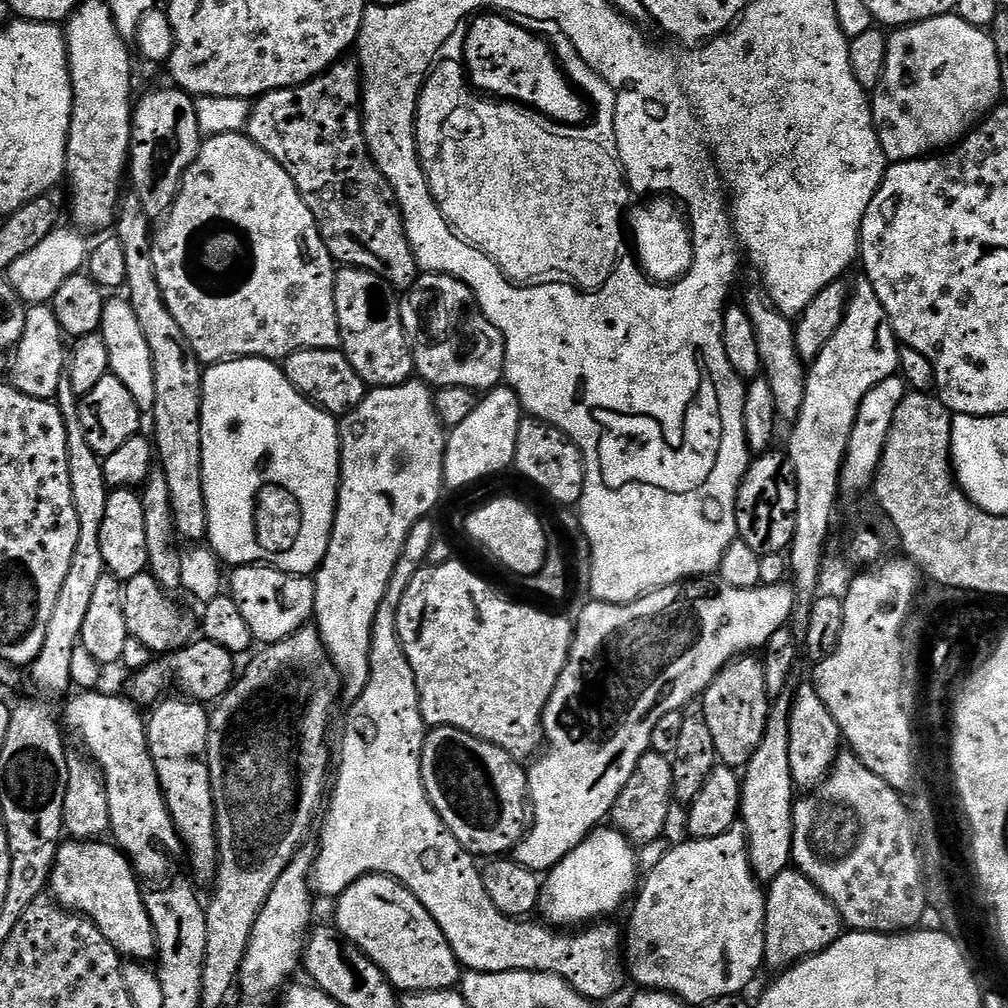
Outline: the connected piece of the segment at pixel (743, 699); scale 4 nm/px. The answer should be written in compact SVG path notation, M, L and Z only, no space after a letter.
M745 654L732 660L718 673L714 682L710 682L702 703L706 723L710 725L710 734L714 738L717 761L725 768L743 769L750 762L754 750L758 750L758 742L762 742L770 711L763 659Z

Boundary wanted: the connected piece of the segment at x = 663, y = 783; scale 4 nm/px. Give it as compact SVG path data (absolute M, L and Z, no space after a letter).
M651 750L634 766L634 774L630 774L630 782L622 786L622 794L614 802L610 813L611 827L624 835L633 846L652 844L664 832L668 824L668 815L674 805L672 783L672 761L669 757Z

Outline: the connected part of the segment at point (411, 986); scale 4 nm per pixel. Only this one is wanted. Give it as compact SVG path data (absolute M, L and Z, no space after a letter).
M364 876L356 880L335 901L335 927L349 945L355 946L373 960L384 971L392 987L404 994L413 992L443 992L457 987L462 976L462 965L457 960L446 934L438 926L436 919L418 902L418 898L403 884L391 876Z

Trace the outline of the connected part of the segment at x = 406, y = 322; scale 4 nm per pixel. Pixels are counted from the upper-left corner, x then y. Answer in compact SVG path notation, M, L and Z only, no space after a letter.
M417 275L414 286L399 297L400 317L412 350L414 372L433 389L466 386L477 394L495 389L504 380L504 336L482 314L474 294L453 276Z

